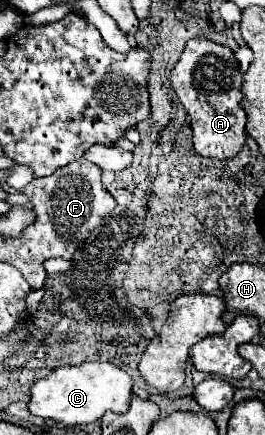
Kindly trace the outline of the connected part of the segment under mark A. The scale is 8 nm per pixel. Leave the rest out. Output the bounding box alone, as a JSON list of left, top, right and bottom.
[171,37,247,159]

